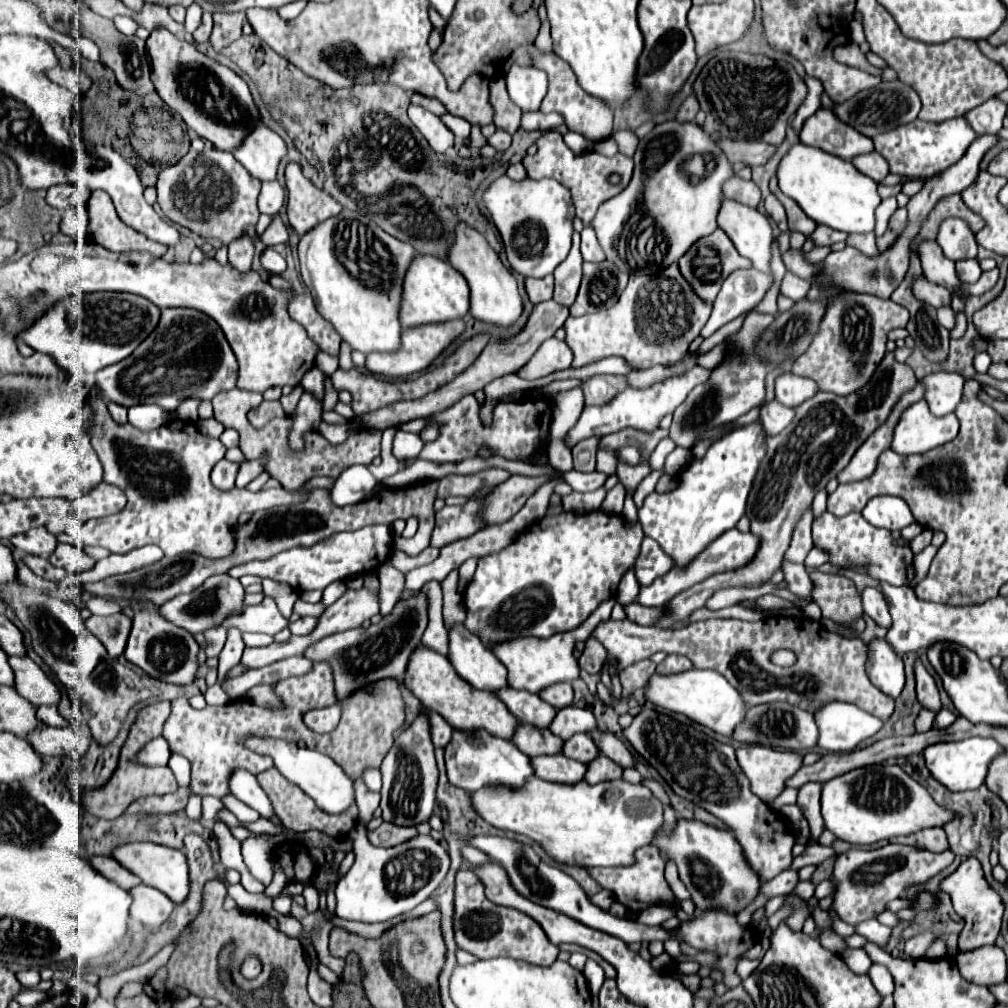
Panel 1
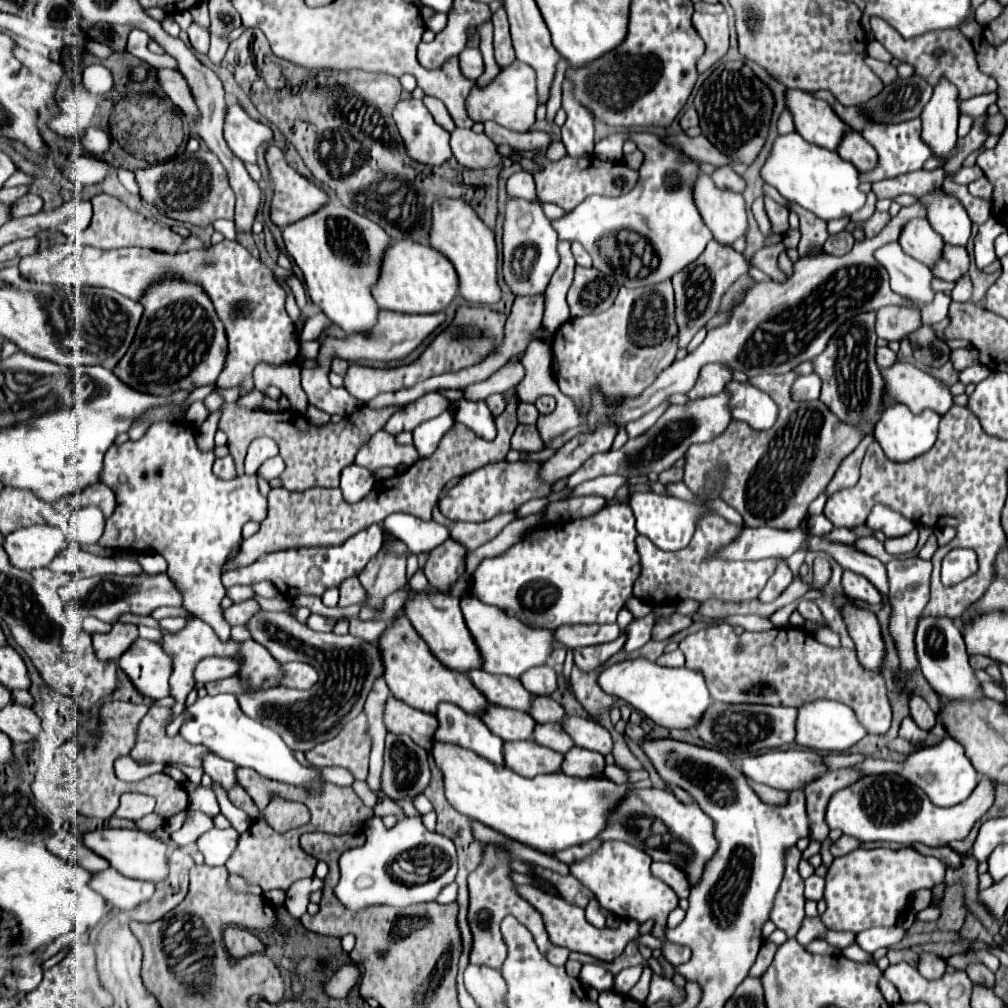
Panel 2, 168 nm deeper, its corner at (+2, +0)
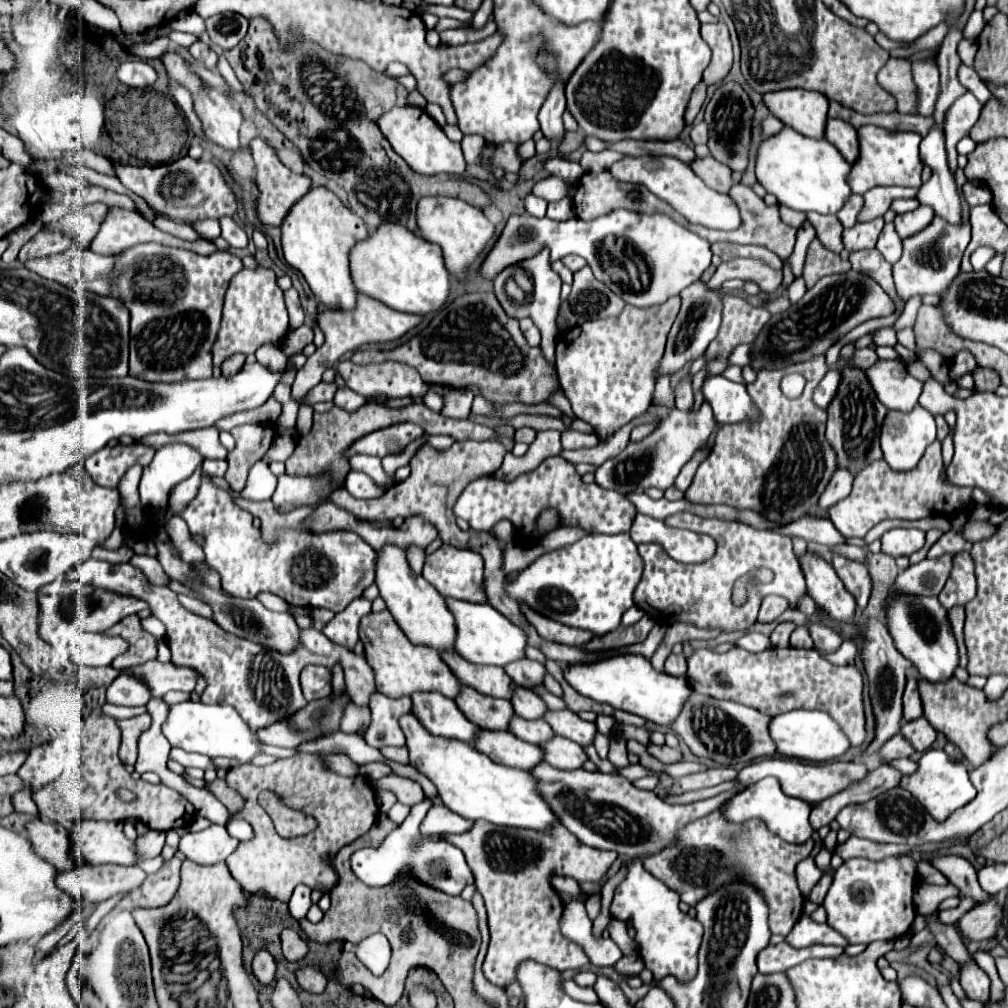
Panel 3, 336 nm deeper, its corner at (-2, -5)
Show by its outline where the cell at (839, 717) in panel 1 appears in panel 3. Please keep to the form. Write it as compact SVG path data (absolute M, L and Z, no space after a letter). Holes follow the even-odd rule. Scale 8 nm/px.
M791 710L771 718L771 738L775 738L775 752L787 758L803 758L811 762L827 762L841 756L849 748L849 740L837 722L819 710Z

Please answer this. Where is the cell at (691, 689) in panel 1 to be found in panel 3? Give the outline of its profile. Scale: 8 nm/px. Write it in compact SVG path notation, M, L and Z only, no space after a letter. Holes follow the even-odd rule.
M617 654L591 664L575 662L563 670L563 676L581 696L609 704L615 710L625 710L643 716L645 720L663 726L669 726L679 716L685 698L689 698L689 694L693 692L691 686L687 686L685 678L675 678L665 672L657 672L651 666L649 658L641 654Z

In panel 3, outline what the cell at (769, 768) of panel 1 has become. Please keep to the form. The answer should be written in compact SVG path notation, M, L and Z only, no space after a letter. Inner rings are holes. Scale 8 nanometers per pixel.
M765 758L759 762L753 762L739 770L737 780L741 784L753 784L765 776L775 776L781 782L781 788L787 796L805 800L805 802L821 802L823 798L829 798L831 794L837 794L837 790L845 790L851 782L859 782L859 778L865 778L869 774L865 764L857 762L825 762L825 764L813 764L813 762L799 762L791 758Z

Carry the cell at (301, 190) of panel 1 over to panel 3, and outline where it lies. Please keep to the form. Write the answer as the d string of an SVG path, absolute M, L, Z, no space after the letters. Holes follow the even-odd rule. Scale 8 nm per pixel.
M253 138L249 142L249 148L251 148L251 156L255 160L255 186L259 188L259 196L257 196L257 218L263 222L263 224L269 224L269 226L281 226L283 218L287 216L289 208L301 198L307 194L307 190L311 188L311 180L305 176L305 174L295 174L291 172L277 156L275 156L275 150L261 138Z

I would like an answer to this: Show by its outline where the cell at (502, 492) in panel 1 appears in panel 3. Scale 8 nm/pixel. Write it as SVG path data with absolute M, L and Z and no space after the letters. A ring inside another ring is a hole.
M673 296L665 304L655 306L655 308L635 308L627 304L621 316L617 318L589 320L577 328L565 330L565 336L563 332L559 334L557 350L555 350L555 366L559 372L561 386L565 390L565 396L571 402L575 416L595 426L599 438L613 434L617 428L645 414L645 410L649 408L653 400L653 390L655 390L655 380L653 380L655 370L665 352L665 340L679 312L679 304L681 304L679 296Z

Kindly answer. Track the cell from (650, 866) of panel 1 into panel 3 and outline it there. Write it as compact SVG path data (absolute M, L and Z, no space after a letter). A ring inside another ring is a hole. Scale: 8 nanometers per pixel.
M641 860L629 866L625 880L615 888L609 912L613 918L627 920L635 928L639 956L655 980L661 980L663 976L675 976L685 984L697 974L697 952L701 946L703 926L697 918L691 918L679 910L677 892L671 892L663 882L649 874Z

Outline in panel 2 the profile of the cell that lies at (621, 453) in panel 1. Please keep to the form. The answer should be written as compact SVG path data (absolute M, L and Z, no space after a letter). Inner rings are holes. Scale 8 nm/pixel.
M723 391L719 395L713 397L703 397L697 401L687 401L685 405L671 405L661 417L659 421L641 437L637 439L629 439L619 451L605 451L605 453L595 453L595 457L589 457L581 469L577 469L571 477L567 477L567 487L573 489L579 483L587 481L587 479L595 479L599 475L623 475L623 477L641 477L647 475L649 471L661 473L665 469L669 469L677 459L681 459L685 455L685 451L693 445L693 443L705 443L711 441L713 437L717 437L727 423L731 421L731 405L729 405L731 393Z

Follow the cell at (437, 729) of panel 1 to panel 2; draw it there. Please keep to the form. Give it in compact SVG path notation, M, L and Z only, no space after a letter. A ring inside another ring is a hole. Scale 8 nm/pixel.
M389 697L385 705L385 725L391 733L405 733L417 745L423 745L423 749L431 751L433 735L439 727L439 721L429 713L423 713L399 699Z

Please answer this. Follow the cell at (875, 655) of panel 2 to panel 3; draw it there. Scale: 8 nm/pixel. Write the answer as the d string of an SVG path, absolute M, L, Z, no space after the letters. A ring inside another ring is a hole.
M811 550L801 554L797 560L807 582L807 594L815 600L815 604L837 620L853 622L857 610L855 598L845 590L833 566Z

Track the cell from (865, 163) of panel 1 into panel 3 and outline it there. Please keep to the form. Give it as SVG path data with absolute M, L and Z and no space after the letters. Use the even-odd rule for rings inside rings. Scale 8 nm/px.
M827 118L825 126L825 138L841 152L841 156L851 164L855 162L859 154L859 142L857 142L857 130L843 120Z

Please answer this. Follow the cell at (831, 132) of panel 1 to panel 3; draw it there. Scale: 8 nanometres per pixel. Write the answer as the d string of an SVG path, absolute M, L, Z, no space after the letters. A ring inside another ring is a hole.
M779 90L763 94L763 102L769 112L785 126L811 138L825 136L829 100L811 90Z

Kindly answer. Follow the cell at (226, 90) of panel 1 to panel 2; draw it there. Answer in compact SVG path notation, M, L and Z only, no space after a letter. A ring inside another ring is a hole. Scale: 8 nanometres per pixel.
M157 69L157 81L163 93L185 113L187 119L199 117L199 109L195 109L195 99L191 97L191 87L177 69Z

